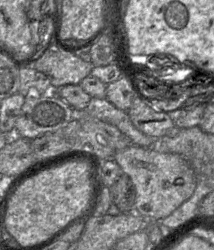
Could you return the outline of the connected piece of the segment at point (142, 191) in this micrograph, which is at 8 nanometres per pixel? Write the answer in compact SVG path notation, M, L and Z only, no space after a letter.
M132 144L117 152L113 159L134 185L134 212L148 220L162 220L169 216L192 196L197 185L193 169L179 154Z

